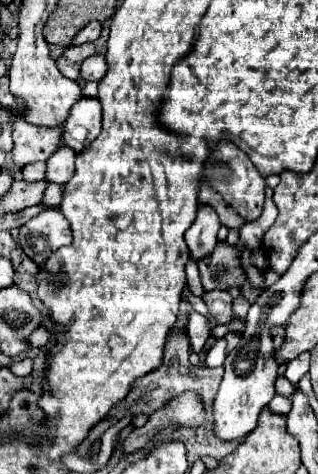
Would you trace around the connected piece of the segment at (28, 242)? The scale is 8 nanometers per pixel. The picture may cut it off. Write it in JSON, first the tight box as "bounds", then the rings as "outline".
{"bounds":[17,209,71,265],"outline":[[[45,209],[19,229],[17,243],[29,259],[33,259],[37,265],[43,265],[53,251],[71,243],[69,221],[59,209]]]}

